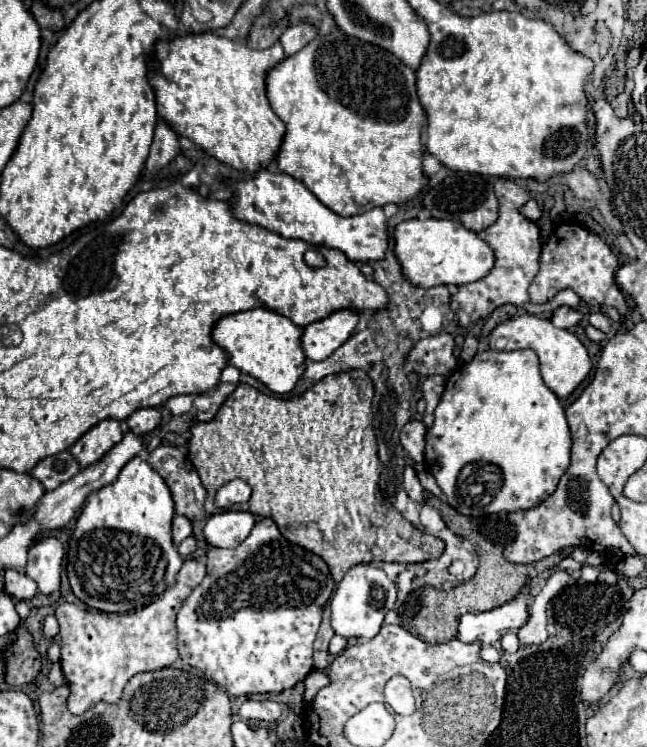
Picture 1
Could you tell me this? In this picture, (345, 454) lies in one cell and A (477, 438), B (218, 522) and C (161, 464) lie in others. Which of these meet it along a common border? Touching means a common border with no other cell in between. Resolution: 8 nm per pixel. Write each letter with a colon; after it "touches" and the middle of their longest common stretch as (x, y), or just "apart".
A: apart
B: touches (254, 514)
C: touches (200, 480)

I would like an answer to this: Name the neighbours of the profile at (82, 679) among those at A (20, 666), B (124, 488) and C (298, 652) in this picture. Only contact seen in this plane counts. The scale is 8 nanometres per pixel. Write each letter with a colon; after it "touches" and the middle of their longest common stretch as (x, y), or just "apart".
A: apart
B: touches (139, 608)
C: touches (181, 606)

